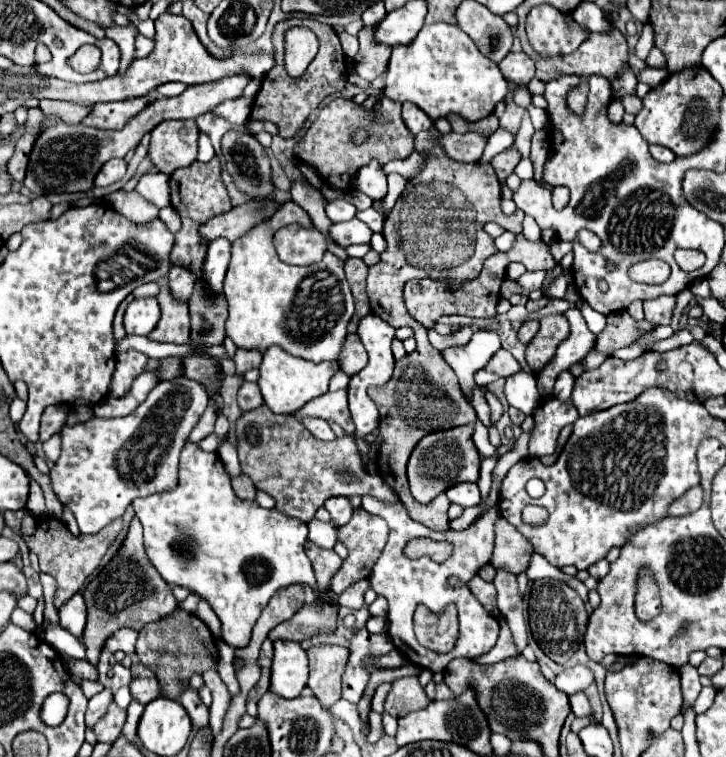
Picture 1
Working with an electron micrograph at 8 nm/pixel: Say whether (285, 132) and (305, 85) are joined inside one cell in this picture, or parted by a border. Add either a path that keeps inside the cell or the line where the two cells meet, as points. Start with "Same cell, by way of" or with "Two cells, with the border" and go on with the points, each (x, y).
Same cell, by way of (300, 113)

